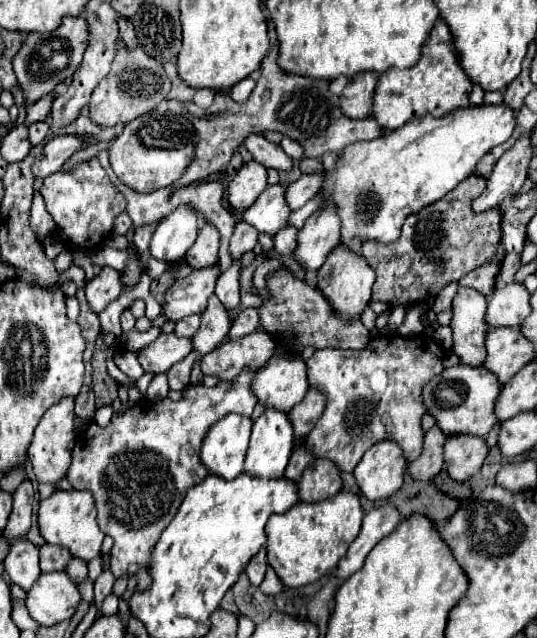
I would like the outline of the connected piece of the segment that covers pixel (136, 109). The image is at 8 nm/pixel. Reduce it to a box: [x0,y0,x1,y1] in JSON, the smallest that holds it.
[89,47,171,127]

